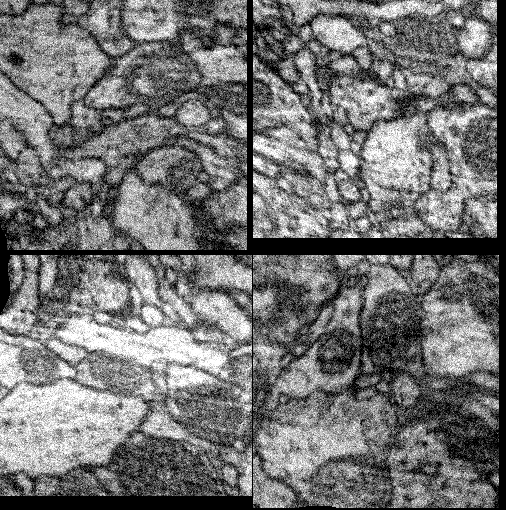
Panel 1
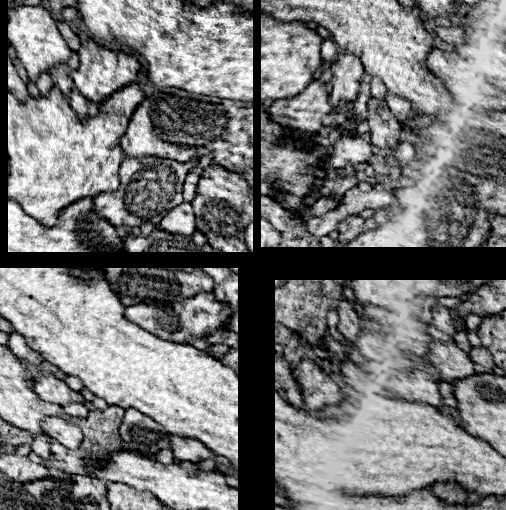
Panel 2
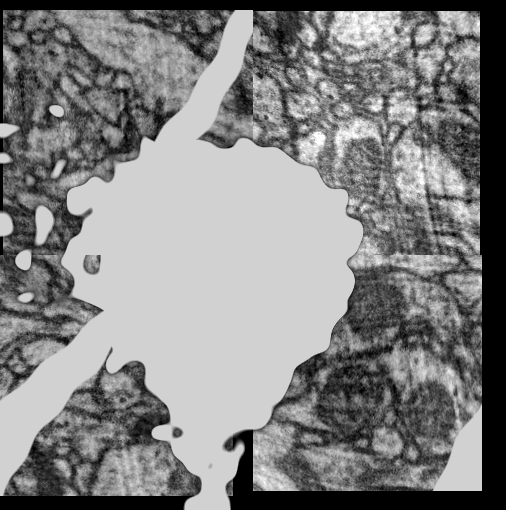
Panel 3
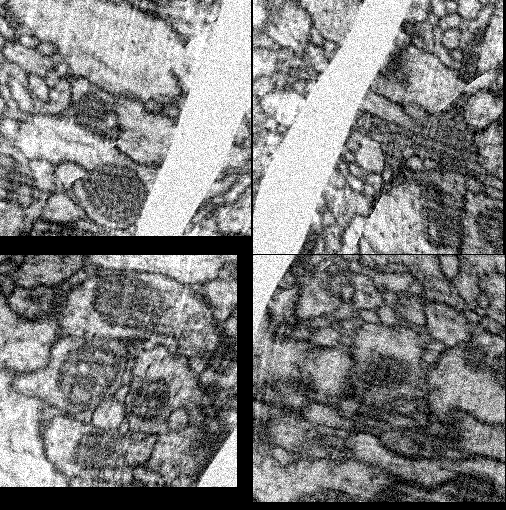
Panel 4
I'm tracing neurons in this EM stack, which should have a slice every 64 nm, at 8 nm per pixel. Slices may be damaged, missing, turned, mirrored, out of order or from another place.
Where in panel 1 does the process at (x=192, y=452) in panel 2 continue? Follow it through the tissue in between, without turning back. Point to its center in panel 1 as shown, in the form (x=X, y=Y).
(x=216, y=311)

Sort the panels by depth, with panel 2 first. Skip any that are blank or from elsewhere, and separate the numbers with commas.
2, 4, 3, 1

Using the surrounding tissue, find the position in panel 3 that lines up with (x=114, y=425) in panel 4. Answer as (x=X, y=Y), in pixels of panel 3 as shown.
(x=401, y=448)

